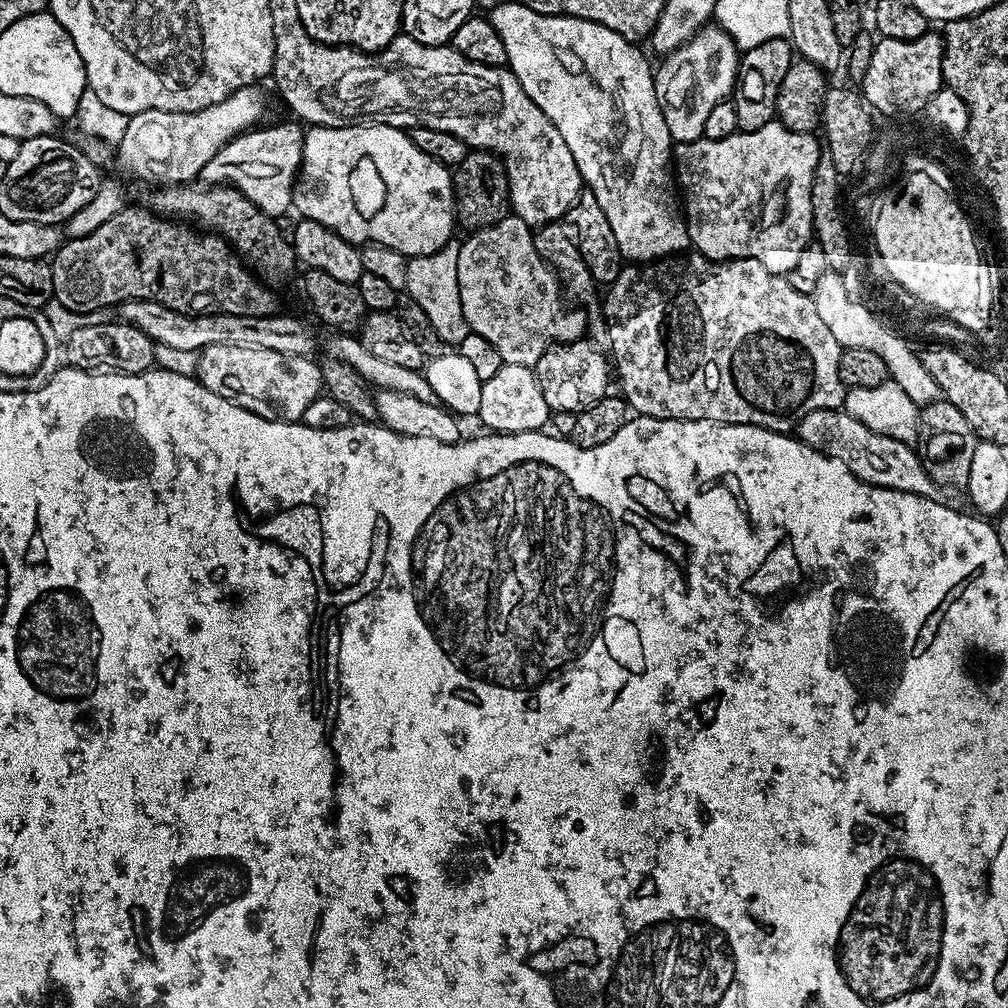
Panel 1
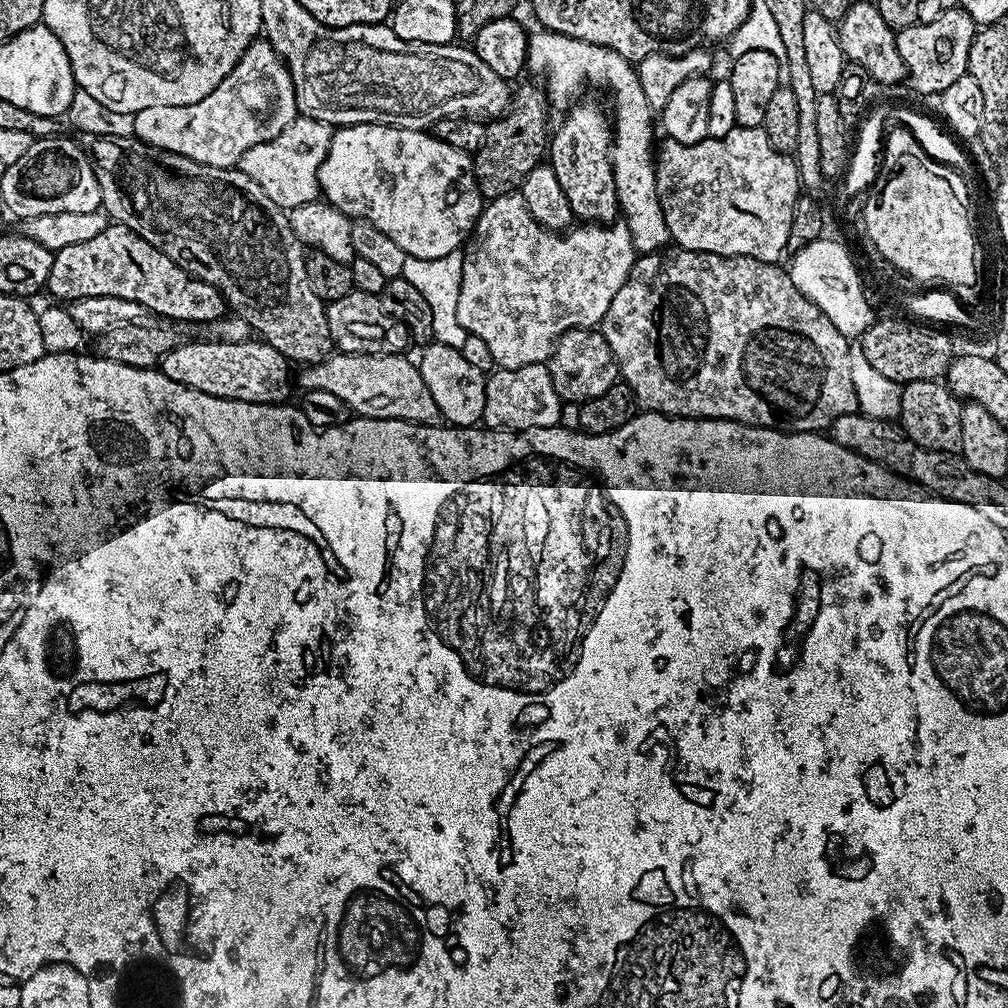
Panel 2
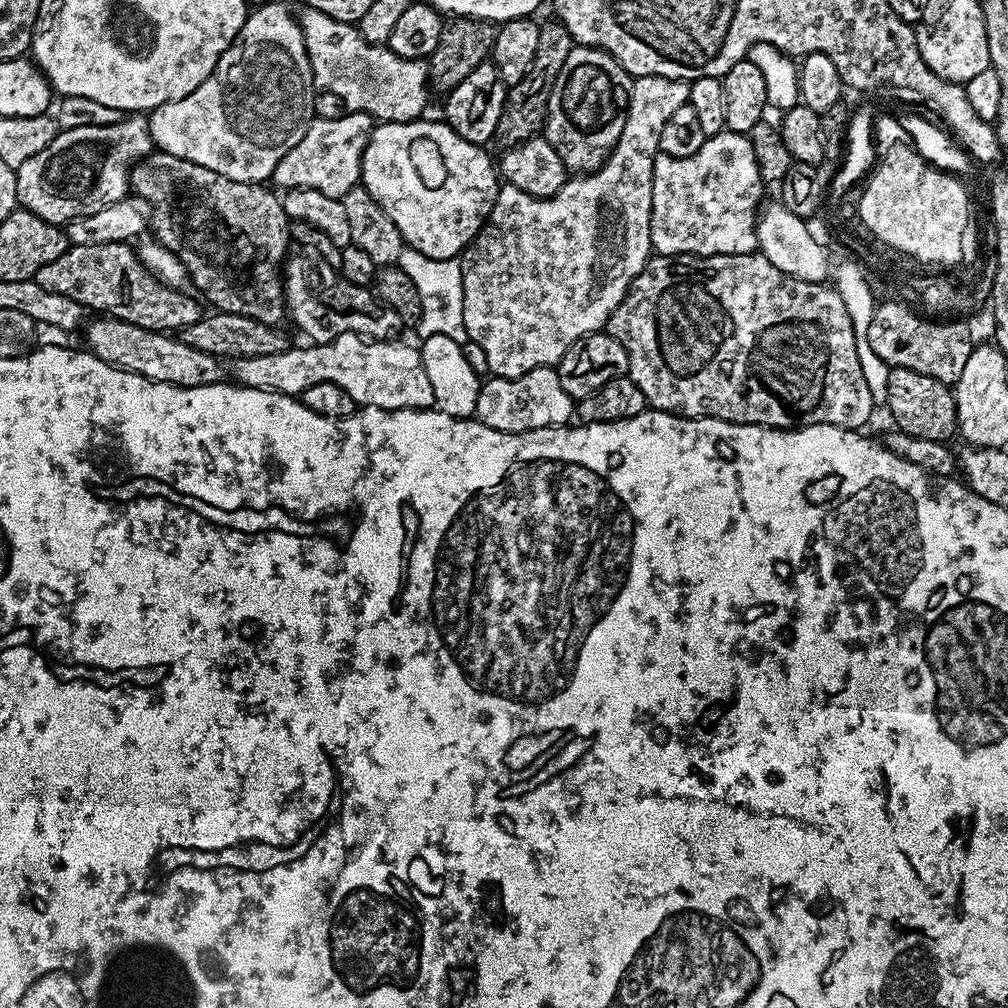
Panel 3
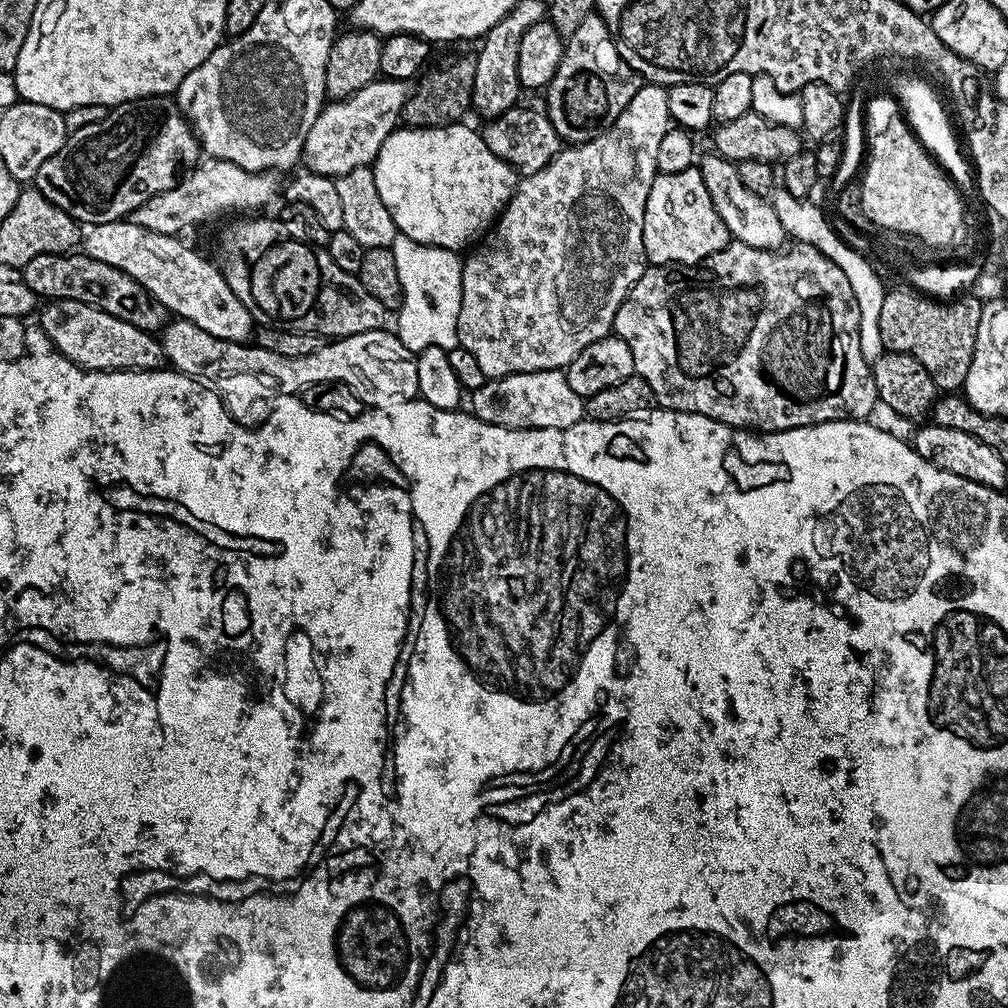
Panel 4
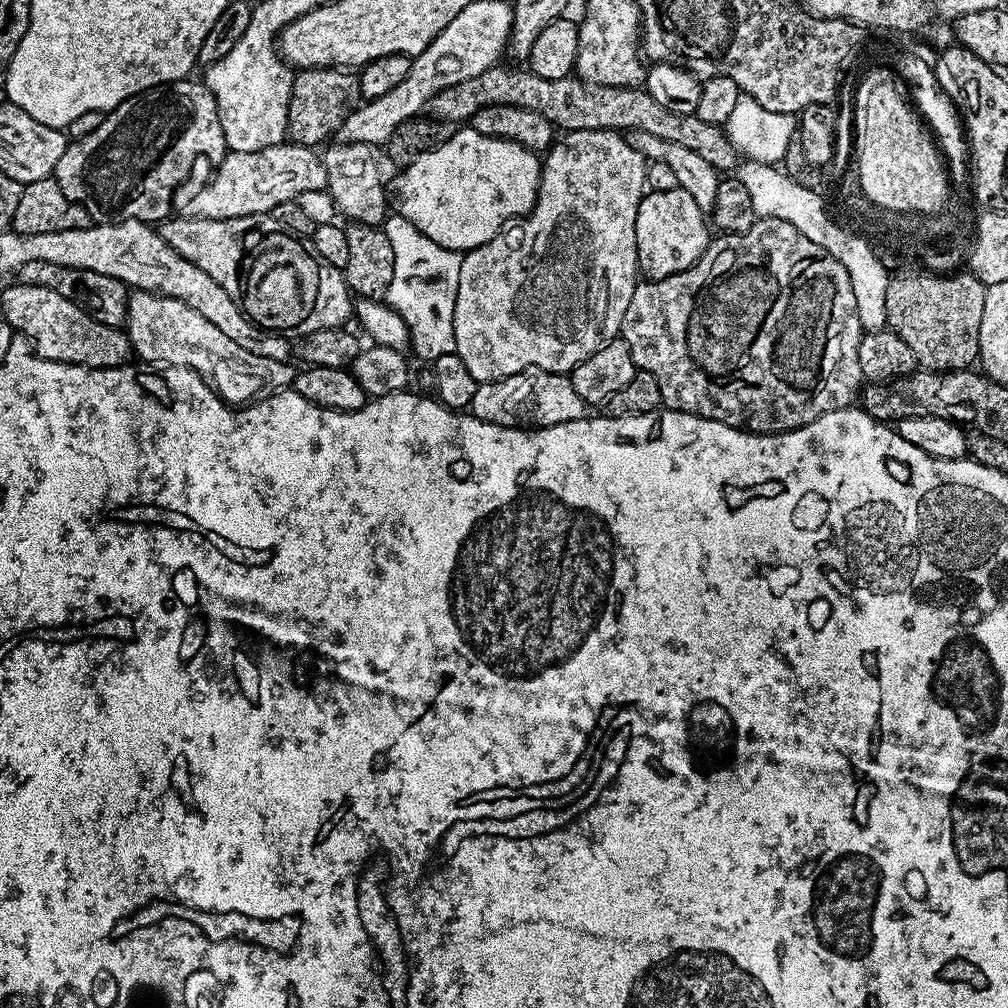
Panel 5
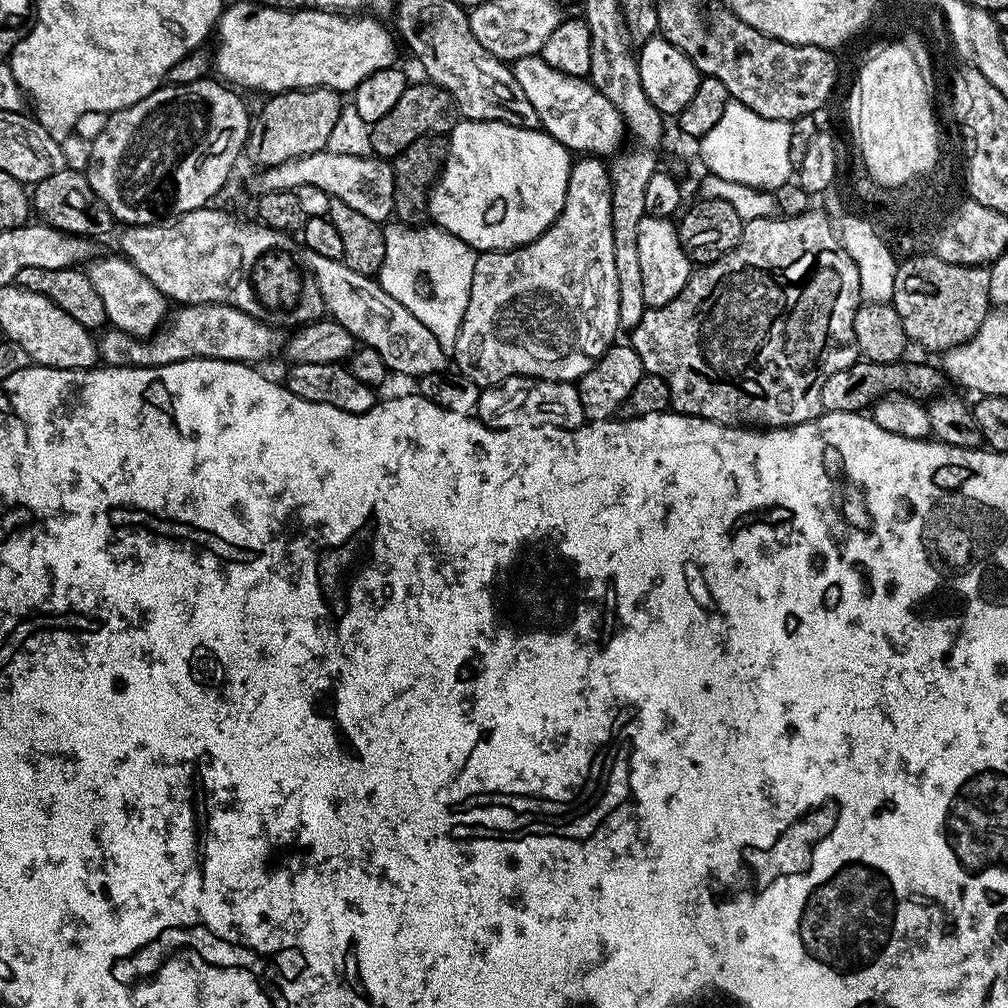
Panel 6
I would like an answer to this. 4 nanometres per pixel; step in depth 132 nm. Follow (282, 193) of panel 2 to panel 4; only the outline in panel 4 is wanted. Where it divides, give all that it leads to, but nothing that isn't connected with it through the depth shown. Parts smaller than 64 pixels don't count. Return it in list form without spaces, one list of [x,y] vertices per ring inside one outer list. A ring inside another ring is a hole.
[[[377,78],[366,86],[362,86],[362,90],[358,90],[354,95],[347,96],[345,100],[332,100],[325,103],[318,118],[314,118],[314,126],[310,126],[310,134],[306,134],[302,157],[303,167],[307,171],[333,178],[350,174],[350,170],[369,167],[375,161],[378,150],[382,150],[382,142],[386,142],[386,138],[396,131],[401,123],[400,111],[409,95],[409,81]]]

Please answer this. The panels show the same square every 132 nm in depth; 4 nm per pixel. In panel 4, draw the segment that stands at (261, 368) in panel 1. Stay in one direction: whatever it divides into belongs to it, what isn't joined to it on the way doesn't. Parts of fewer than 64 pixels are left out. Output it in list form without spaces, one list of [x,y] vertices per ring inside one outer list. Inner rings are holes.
[[[54,300],[39,309],[39,316],[41,330],[52,339],[51,347],[82,369],[93,372],[151,372],[165,363],[164,348],[153,333],[138,330],[138,326],[130,326],[130,322],[122,322],[122,318],[114,318],[114,314],[106,314],[93,305]]]

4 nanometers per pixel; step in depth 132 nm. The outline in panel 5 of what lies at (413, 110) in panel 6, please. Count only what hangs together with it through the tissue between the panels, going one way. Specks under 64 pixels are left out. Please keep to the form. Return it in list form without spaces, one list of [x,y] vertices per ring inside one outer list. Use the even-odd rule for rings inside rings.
[[[498,62],[492,68],[482,70],[478,78],[466,78],[466,82],[458,82],[458,86],[450,86],[434,94],[434,98],[428,100],[427,115],[433,120],[445,120],[460,126],[471,121],[472,116],[486,106],[518,106],[522,110],[534,110],[534,114],[542,114],[542,118],[564,132],[632,128],[633,133],[654,134],[654,138],[662,138],[662,142],[674,142],[678,146],[686,146],[686,150],[694,150],[694,154],[706,158],[706,162],[710,162],[710,166],[721,173],[731,173],[737,167],[738,151],[728,140],[721,125],[702,122],[702,118],[695,114],[674,114],[674,110],[661,106],[655,98],[650,98],[647,87],[615,88],[585,84],[575,75],[566,78],[538,78],[538,74],[527,67],[512,67],[516,68],[503,68],[503,63]]]

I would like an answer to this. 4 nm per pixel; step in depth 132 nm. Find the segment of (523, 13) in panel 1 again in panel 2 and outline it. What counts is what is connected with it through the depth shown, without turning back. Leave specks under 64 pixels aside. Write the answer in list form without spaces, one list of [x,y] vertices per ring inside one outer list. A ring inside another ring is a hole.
[[[547,30],[533,31],[528,38],[527,71],[537,72],[544,76],[543,87],[546,89],[549,101],[561,110],[567,109],[581,95],[584,83],[597,84],[598,87],[608,87],[612,100],[616,103],[614,112],[614,147],[612,149],[612,169],[616,183],[616,202],[619,211],[623,213],[623,223],[627,224],[637,253],[659,252],[669,243],[666,218],[662,214],[660,195],[656,193],[656,165],[654,163],[654,140],[652,144],[652,120],[654,124],[654,109],[646,102],[646,94],[642,94],[640,73],[634,67],[633,61],[622,58],[622,54],[614,54],[609,48],[599,48],[585,40],[570,38],[566,34],[549,32]]]

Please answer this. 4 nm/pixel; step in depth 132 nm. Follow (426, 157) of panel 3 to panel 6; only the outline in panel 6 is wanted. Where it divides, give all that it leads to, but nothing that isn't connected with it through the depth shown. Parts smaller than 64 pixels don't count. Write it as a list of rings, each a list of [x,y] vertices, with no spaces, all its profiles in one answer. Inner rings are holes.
[[[461,119],[450,133],[444,167],[428,194],[428,216],[435,227],[466,242],[477,253],[502,252],[537,240],[556,221],[566,202],[573,153],[543,130],[506,126],[502,122]]]

